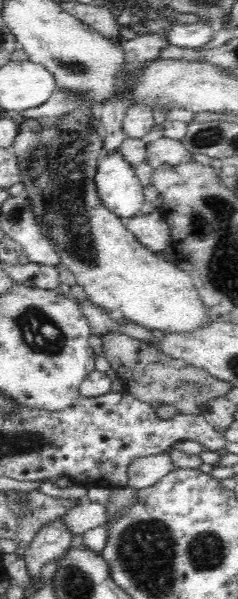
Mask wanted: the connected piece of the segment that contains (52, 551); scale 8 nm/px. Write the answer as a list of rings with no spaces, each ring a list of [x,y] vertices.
[[[61,518],[42,526],[24,554],[28,576],[40,576],[40,570],[50,560],[62,556],[69,549],[71,540],[72,536]]]

